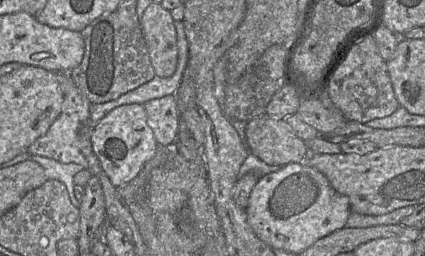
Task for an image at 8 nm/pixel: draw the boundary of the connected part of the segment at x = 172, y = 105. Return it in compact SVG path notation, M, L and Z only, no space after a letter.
M174 95L152 99L143 104L147 124L152 129L159 147L169 147L177 139L180 114Z

